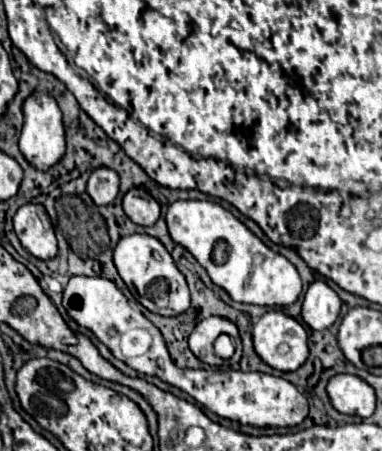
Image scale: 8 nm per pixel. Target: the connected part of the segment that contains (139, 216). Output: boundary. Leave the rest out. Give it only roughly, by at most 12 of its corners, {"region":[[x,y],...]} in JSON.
{"region":[[146,190],[124,196],[126,216],[138,226],[154,226],[160,204]]}

